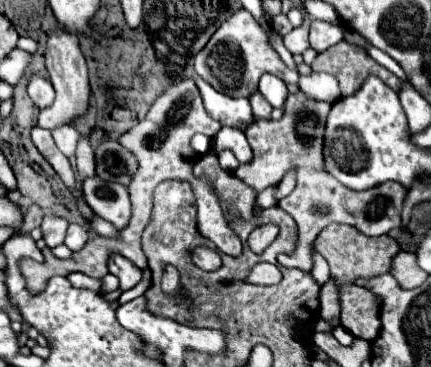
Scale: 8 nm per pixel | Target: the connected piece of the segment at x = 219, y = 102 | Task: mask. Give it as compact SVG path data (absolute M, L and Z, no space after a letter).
M196 78L196 84L200 88L206 112L214 120L218 120L222 126L230 126L230 128L242 128L244 126L246 128L248 124L254 124L254 114L252 114L248 98L224 96L224 94L216 92L202 78Z

